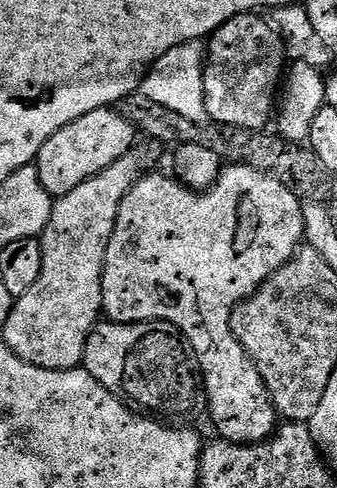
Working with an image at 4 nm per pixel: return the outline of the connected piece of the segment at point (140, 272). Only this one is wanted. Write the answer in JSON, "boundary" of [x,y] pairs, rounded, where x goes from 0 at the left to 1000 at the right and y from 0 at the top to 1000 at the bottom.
{"boundary":[[[682,338],[662,348],[659,357],[614,391],[567,391],[564,385],[531,375],[525,367],[501,357],[469,359],[472,355],[436,355],[421,369],[404,377],[368,404],[356,420],[356,436],[344,445],[344,469],[332,469],[332,486],[320,494],[320,518],[309,527],[309,559],[303,561],[303,635],[312,652],[332,662],[507,662],[522,666],[546,682],[552,697],[570,707],[582,732],[593,740],[593,756],[611,791],[611,832],[617,836],[617,859],[635,865],[644,889],[671,900],[680,908],[783,908],[813,889],[831,867],[825,840],[813,834],[807,814],[783,789],[783,773],[760,756],[748,732],[700,699],[682,664],[682,643],[697,637],[718,619],[766,598],[783,576],[819,559],[846,539],[864,531],[887,506],[899,504],[908,480],[908,455],[896,426],[902,416],[872,402],[858,387],[810,365],[786,350],[763,350],[757,342],[727,338]]]}

